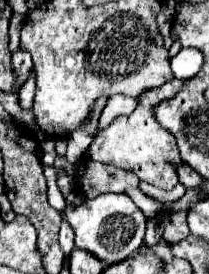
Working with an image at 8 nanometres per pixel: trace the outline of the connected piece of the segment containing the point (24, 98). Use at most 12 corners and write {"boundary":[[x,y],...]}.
{"boundary":[[34,72],[18,92],[20,108],[32,110]]}

